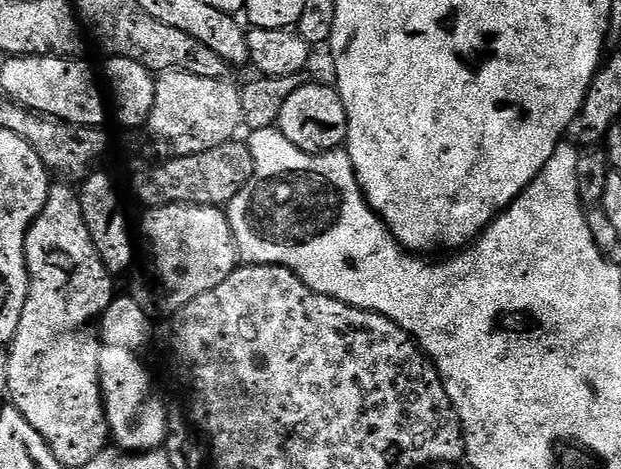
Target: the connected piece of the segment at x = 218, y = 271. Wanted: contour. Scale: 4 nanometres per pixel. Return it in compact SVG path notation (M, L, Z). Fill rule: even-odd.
M169 204L156 206L146 211L143 218L143 238L141 234L141 262L143 267L135 274L133 297L148 311L160 310L163 316L170 316L184 310L189 300L197 300L209 288L217 288L241 265L239 244L231 227L231 219L226 209L218 206L190 206L189 204Z

